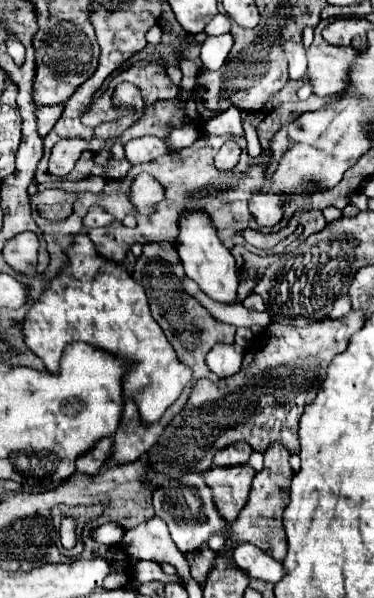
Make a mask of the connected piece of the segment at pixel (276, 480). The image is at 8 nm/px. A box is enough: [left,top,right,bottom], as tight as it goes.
[232,444,292,562]

